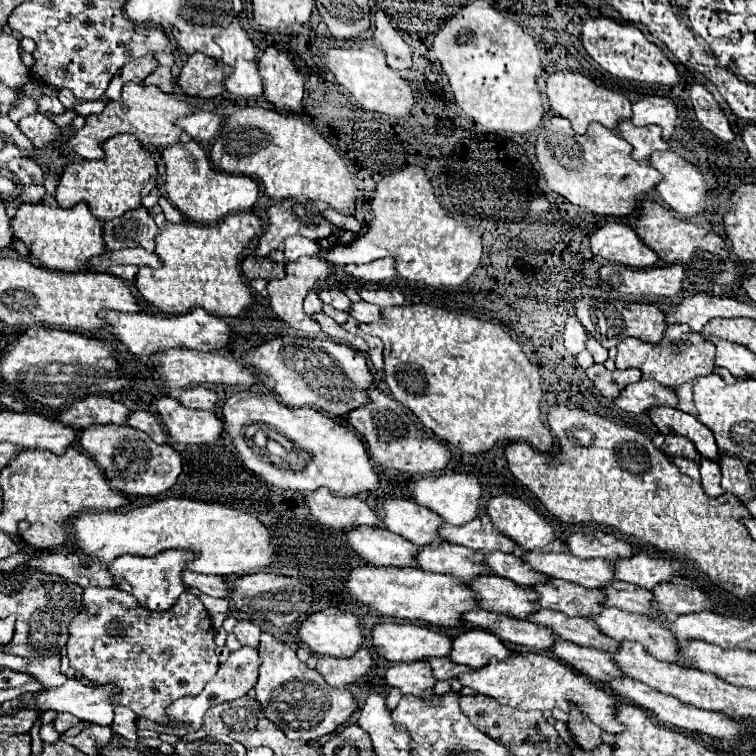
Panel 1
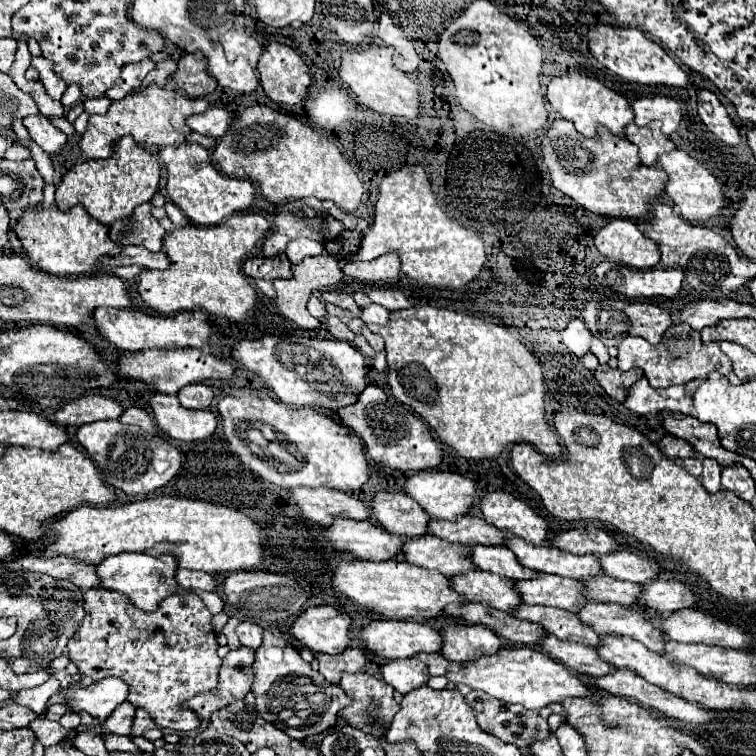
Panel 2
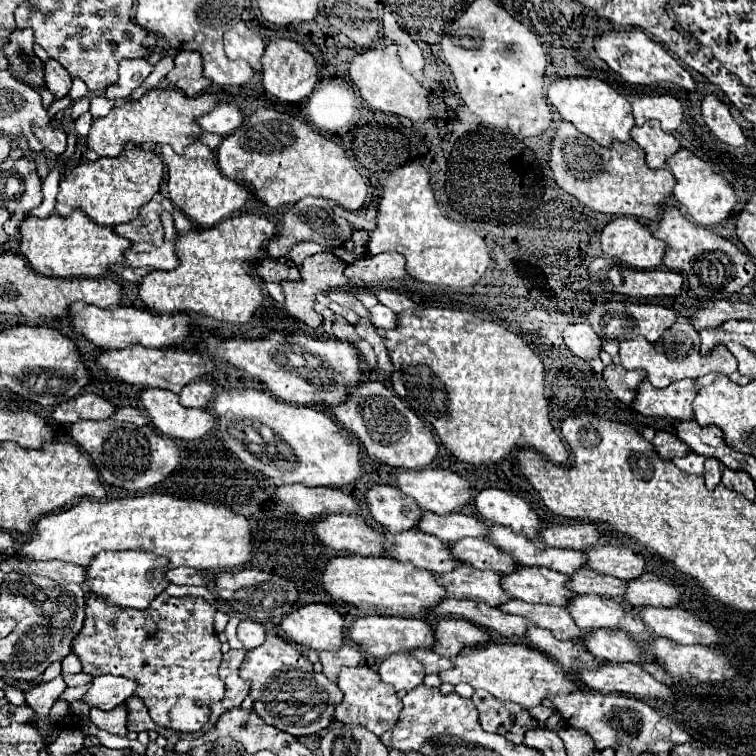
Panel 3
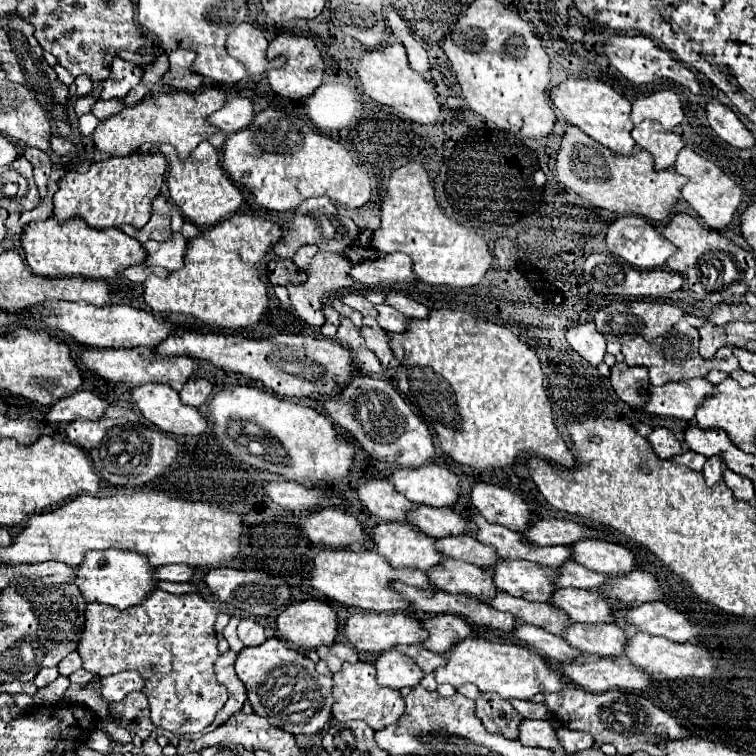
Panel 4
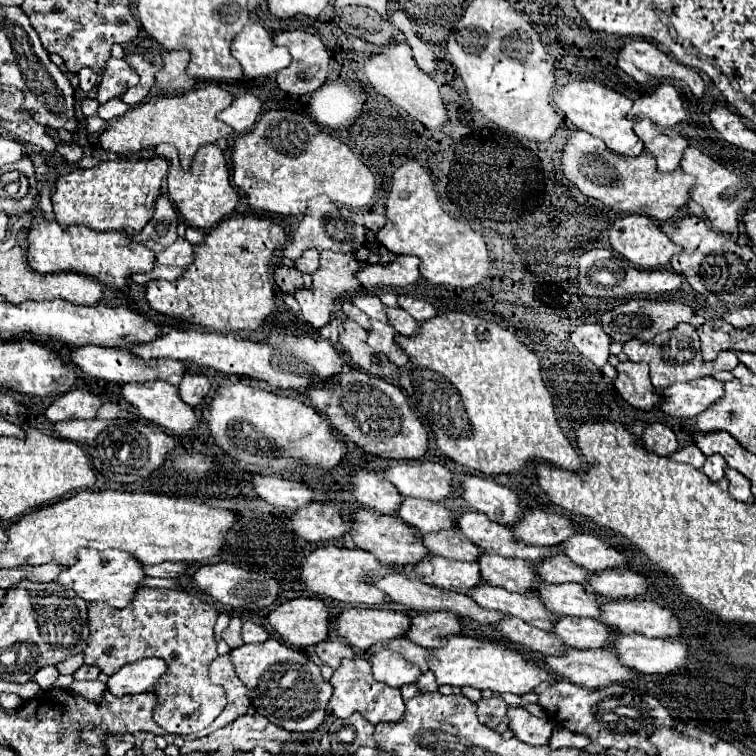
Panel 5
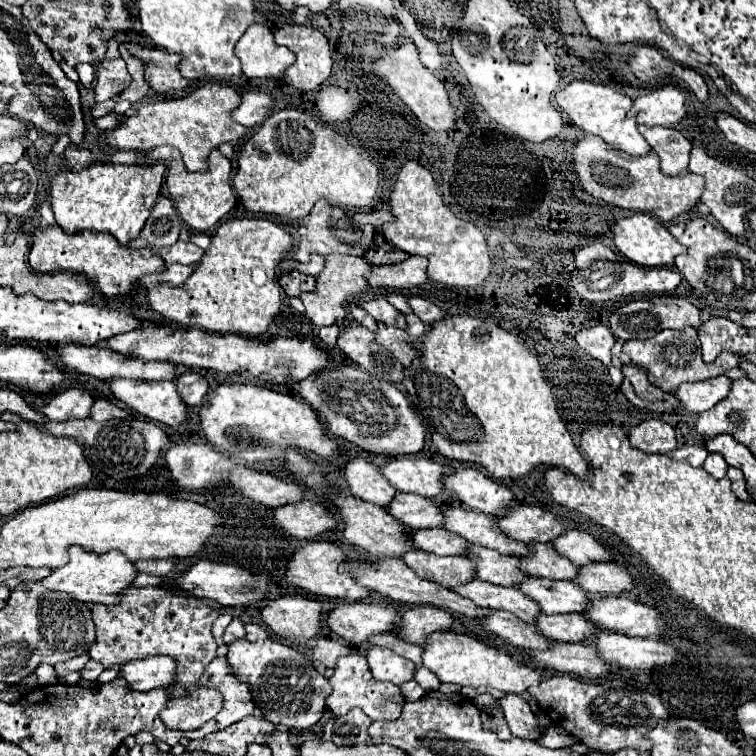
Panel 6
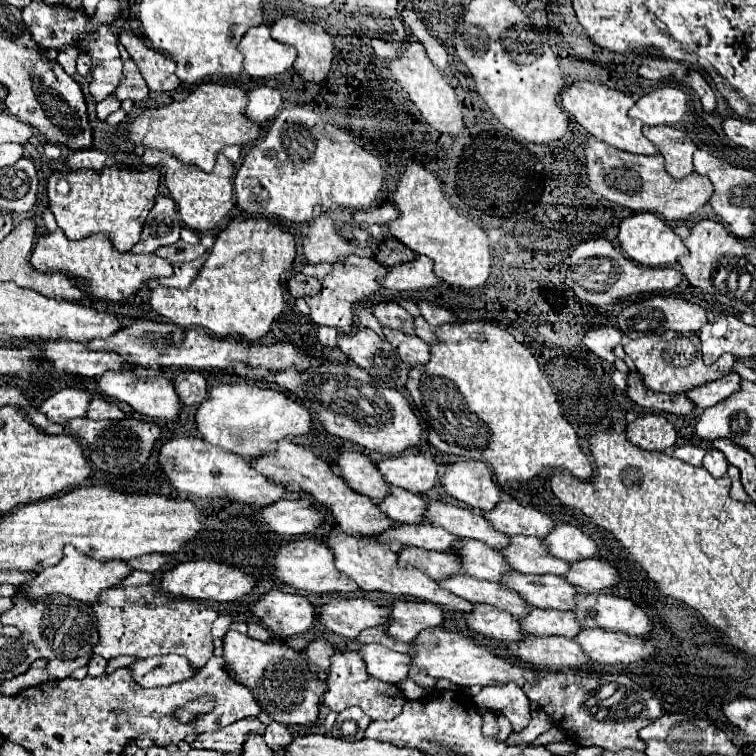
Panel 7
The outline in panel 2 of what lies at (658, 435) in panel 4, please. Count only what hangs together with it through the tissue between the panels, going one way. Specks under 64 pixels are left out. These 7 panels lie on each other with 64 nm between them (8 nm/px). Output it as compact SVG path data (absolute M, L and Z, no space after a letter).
M666 434L660 442L658 442L658 448L664 456L668 458L688 458L688 456L696 456L694 448L686 442L686 440L680 440L672 434Z

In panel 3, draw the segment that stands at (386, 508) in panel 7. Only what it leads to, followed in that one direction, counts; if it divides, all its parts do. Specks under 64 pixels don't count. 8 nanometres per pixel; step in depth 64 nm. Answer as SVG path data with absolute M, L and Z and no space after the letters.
M424 510L418 522L418 528L426 534L440 538L442 542L456 542L466 536L484 538L484 528L488 528L488 524L460 512L450 512L440 516L440 514L432 514Z

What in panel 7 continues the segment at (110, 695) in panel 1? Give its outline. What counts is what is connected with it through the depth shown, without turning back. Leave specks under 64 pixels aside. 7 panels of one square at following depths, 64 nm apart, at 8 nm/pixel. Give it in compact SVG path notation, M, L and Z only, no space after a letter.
M178 654L168 656L152 656L146 660L138 660L130 666L134 680L142 688L154 688L154 686L170 686L182 680L188 680L194 676L194 668L188 662L188 658Z

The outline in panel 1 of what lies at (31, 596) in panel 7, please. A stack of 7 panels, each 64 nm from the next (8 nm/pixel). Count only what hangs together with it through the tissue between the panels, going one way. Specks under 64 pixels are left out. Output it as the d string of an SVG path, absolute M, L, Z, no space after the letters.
M184 550L160 552L160 554L152 556L152 558L124 554L124 556L118 556L116 560L112 560L108 564L108 572L114 578L114 586L118 590L124 590L124 592L132 594L142 608L148 608L148 610L166 610L186 590L186 586L182 584L180 576L186 570L184 564L188 560L192 560L192 552L184 552Z

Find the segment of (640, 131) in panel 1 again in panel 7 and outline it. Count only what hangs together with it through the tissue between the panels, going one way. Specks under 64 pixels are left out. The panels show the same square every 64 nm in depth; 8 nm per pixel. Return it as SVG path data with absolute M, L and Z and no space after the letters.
M644 126L644 134L666 158L666 170L672 178L682 180L694 172L692 156L698 146L684 132L672 126Z

